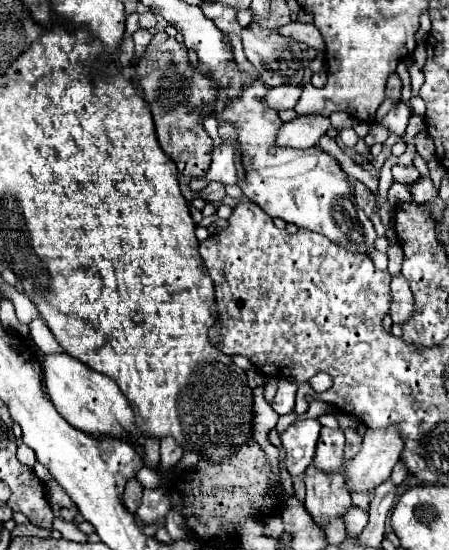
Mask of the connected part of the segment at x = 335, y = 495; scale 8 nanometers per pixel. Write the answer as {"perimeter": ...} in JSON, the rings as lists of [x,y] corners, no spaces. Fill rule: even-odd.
{"perimeter":[[[309,465],[305,469],[305,487],[305,507],[315,521],[341,517],[341,513],[351,507],[351,495],[343,489],[341,473],[319,473],[315,465]]]}

